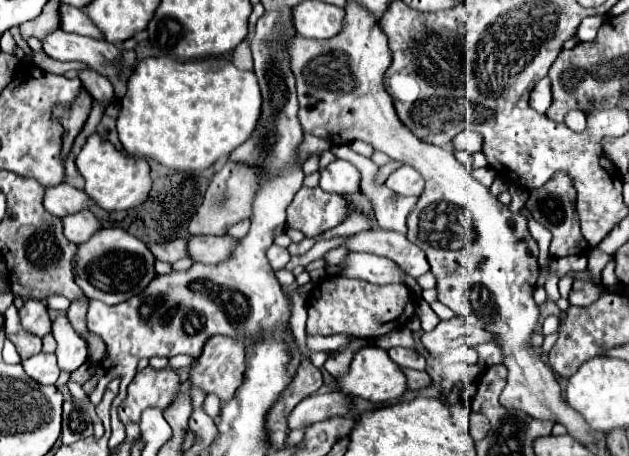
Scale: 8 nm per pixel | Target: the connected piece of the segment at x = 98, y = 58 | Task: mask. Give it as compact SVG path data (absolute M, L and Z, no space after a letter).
M56 30L44 38L42 46L50 58L60 62L72 61L83 62L86 66L104 66L104 74L114 84L118 100L126 94L126 80L130 72L124 70L124 76L120 76L118 59L122 52L114 44Z

